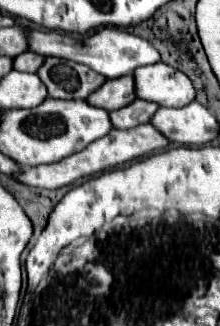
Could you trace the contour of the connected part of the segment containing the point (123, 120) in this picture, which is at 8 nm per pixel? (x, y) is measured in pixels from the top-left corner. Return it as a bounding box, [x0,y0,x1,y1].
[111,100,159,130]

